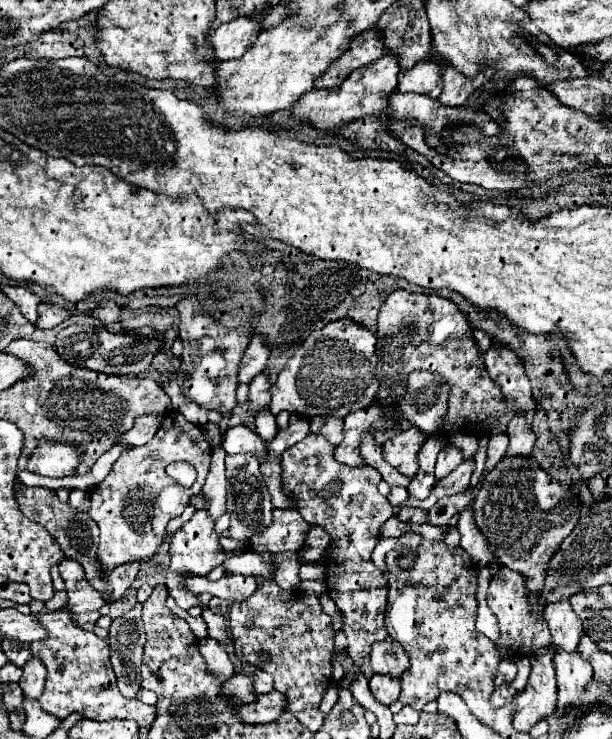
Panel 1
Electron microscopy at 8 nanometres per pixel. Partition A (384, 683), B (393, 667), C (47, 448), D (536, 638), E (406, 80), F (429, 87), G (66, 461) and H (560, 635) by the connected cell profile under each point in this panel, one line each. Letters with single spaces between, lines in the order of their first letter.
A
B
C G
D
E F
H

